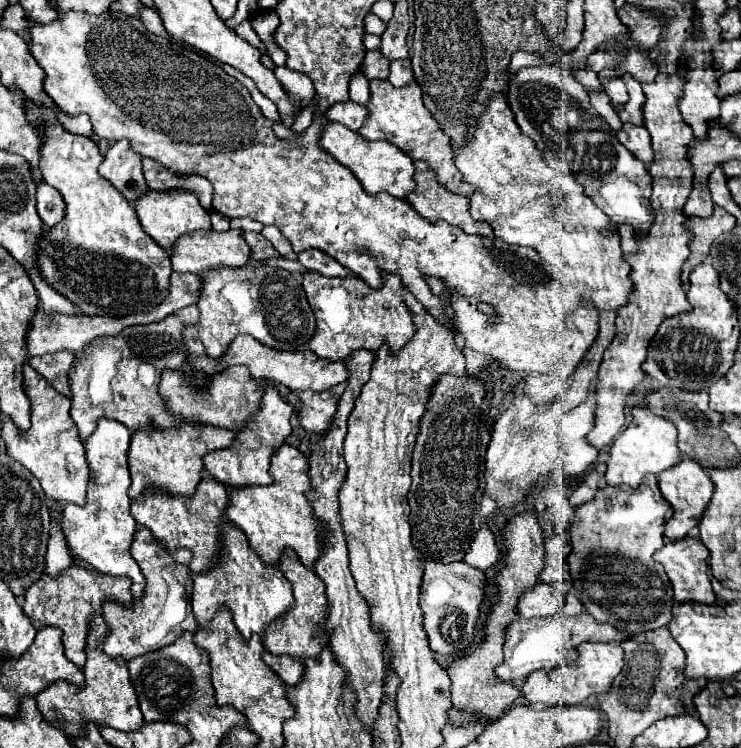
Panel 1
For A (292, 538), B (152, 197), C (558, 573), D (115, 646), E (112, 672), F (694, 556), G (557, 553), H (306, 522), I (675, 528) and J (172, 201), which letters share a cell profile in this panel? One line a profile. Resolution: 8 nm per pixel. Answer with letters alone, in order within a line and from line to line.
A H
B J
C G
D
E
F
I

